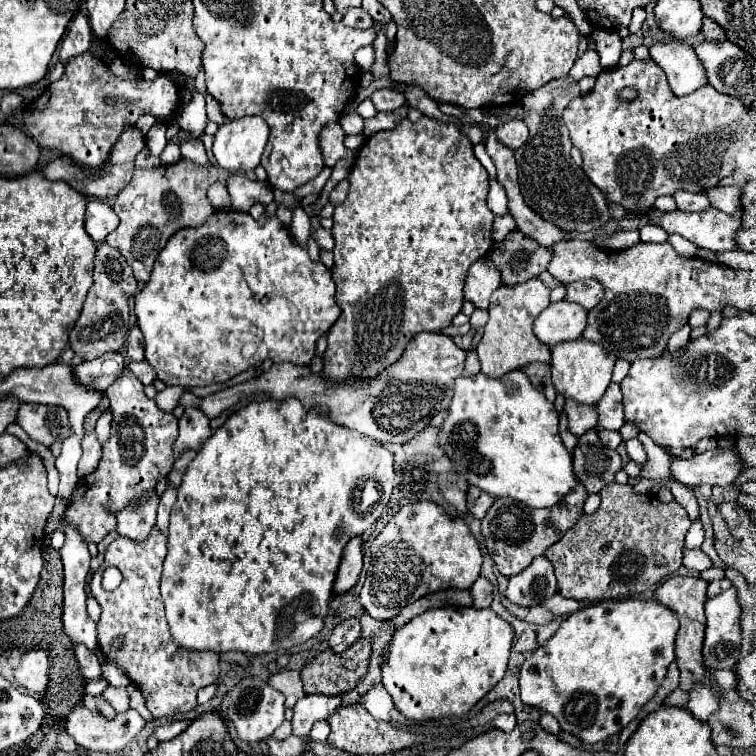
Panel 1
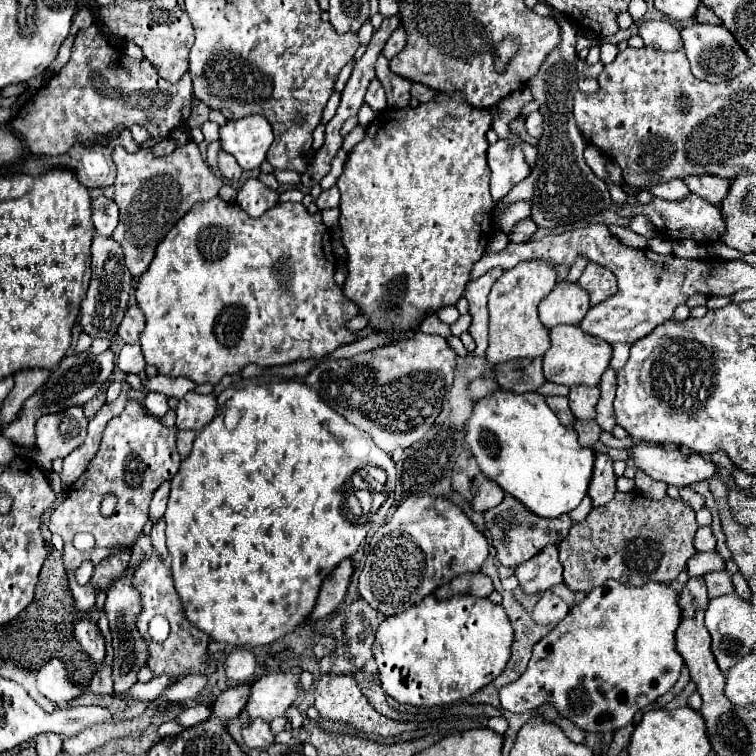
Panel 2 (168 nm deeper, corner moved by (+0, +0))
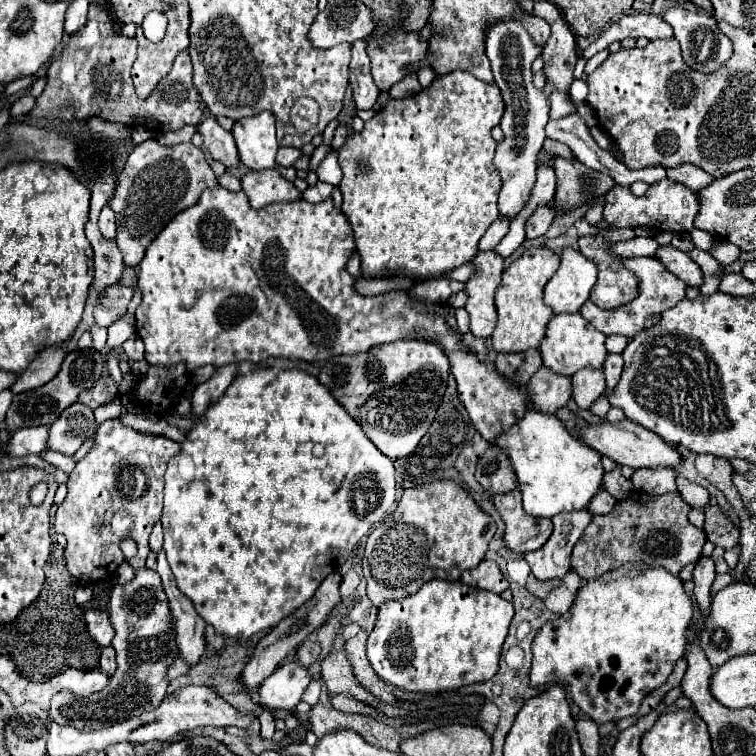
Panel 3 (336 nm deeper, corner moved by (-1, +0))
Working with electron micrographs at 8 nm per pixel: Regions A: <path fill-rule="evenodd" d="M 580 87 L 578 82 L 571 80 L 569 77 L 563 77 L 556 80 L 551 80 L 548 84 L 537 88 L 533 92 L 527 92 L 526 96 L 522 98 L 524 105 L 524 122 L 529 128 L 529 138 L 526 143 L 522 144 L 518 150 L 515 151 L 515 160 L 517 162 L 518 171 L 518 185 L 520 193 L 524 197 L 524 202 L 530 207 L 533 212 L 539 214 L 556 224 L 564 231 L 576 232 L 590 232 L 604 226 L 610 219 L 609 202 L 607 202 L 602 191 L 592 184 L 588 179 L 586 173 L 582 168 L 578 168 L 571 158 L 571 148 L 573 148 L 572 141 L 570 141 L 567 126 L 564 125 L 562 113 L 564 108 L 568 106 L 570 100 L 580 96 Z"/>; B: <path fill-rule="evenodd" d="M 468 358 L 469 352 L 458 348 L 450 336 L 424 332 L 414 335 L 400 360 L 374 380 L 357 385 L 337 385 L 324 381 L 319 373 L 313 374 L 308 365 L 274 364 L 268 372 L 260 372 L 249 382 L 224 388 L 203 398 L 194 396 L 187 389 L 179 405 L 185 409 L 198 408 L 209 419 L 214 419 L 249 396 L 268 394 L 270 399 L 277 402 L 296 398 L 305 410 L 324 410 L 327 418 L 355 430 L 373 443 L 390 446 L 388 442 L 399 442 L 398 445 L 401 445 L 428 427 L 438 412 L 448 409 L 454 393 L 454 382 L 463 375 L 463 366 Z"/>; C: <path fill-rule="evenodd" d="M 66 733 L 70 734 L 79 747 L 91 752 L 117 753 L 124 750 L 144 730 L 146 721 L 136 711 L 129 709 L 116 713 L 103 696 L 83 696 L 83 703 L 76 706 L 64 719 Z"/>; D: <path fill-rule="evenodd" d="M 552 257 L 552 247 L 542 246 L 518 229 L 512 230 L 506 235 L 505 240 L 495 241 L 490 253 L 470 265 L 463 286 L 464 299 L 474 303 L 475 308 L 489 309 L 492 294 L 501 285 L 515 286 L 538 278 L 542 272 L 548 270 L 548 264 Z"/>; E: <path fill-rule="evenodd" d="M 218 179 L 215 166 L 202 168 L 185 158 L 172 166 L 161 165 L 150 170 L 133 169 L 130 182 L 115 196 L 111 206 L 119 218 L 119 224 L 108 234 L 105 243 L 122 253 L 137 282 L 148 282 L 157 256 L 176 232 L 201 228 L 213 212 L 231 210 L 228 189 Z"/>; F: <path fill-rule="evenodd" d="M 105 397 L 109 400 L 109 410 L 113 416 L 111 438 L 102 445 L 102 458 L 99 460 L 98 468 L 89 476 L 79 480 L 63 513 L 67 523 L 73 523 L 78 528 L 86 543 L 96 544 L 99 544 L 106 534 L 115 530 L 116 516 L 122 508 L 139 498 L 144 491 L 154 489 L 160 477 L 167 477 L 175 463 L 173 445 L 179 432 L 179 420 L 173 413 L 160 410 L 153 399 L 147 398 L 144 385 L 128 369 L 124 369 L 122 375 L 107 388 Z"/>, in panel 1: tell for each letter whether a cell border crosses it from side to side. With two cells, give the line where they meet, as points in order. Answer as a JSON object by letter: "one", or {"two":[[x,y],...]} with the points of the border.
{"A":"one","B":"one","C":{"two":[[81,704],[109,718],[114,717],[116,713]]},"D":{"two":[[487,254],[497,270],[502,284]]},"E":{"two":[[217,181],[212,183],[206,191],[207,200],[215,210]]},"F":"one"}

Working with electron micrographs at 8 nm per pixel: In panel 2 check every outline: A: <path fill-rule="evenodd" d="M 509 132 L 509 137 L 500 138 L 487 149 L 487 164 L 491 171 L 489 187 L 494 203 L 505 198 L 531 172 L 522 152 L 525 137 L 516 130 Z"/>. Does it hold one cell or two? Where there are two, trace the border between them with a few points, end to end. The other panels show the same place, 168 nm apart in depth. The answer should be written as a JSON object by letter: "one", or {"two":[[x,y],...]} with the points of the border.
{"A":"one"}

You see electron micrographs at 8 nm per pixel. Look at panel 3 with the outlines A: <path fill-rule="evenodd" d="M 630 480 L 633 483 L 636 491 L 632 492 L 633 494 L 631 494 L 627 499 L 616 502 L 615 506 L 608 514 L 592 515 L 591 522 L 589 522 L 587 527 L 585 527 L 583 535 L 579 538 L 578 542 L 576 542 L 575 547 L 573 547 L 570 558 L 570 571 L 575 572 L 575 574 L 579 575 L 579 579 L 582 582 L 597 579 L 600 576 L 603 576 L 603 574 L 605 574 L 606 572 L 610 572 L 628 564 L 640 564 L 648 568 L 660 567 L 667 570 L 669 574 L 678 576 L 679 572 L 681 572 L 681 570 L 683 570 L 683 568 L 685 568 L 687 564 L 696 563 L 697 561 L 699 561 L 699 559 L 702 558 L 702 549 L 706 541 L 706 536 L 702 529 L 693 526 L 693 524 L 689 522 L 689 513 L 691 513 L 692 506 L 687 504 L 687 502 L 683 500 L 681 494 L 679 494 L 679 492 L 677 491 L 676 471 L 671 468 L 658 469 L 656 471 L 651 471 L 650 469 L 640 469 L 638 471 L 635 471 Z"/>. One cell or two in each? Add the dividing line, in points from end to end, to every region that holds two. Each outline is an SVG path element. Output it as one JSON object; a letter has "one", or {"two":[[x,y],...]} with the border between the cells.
{"A":{"two":[[636,491],[641,490],[654,494],[676,491]]}}

